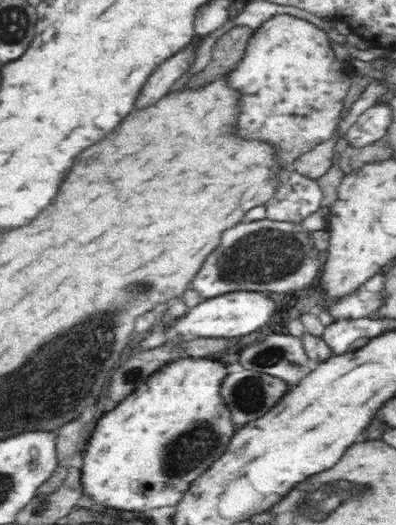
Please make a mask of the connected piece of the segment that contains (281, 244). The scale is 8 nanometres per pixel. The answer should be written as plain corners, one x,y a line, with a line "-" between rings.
270,219
242,222
228,230
218,250
204,261
190,284
203,300
214,300
234,292
292,292
312,286
320,272
319,250
313,245
310,231
300,223

